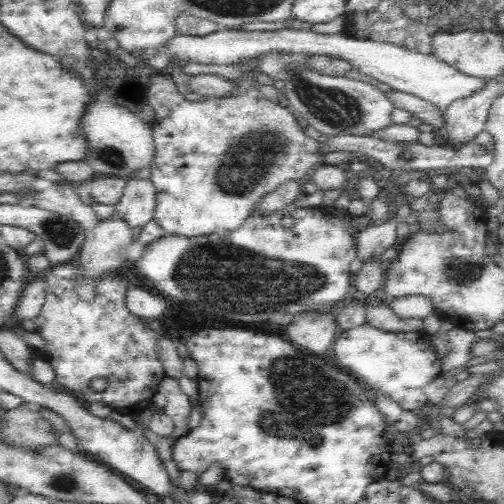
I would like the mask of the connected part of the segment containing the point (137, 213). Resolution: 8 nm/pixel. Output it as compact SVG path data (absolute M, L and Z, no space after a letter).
M133 175L126 179L124 192L115 212L130 225L130 228L144 227L153 221L155 207L156 189L150 178Z

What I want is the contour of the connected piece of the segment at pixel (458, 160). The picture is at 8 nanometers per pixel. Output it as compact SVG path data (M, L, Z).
M486 129L474 138L474 140L459 146L451 147L444 142L434 146L424 146L424 144L395 144L394 142L385 142L373 136L352 136L352 134L340 134L340 136L330 137L328 141L320 145L321 155L332 152L357 153L361 157L370 157L381 162L384 172L391 170L436 170L439 168L469 168L477 173L481 173L494 157L494 137Z

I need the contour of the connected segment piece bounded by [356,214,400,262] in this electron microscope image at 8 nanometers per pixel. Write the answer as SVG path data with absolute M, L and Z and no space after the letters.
M394 214L389 220L378 224L371 224L356 234L357 236L357 257L361 260L368 258L380 259L380 254L386 248L392 247L396 242L396 226L400 219Z

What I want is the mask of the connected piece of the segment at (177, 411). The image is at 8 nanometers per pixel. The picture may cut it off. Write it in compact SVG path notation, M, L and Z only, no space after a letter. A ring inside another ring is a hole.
M168 375L160 381L156 392L164 394L166 397L166 405L161 411L166 413L166 416L169 416L175 424L174 432L169 437L172 440L178 440L180 436L190 432L190 429L186 427L186 420L192 403L181 389L178 379L170 378Z

